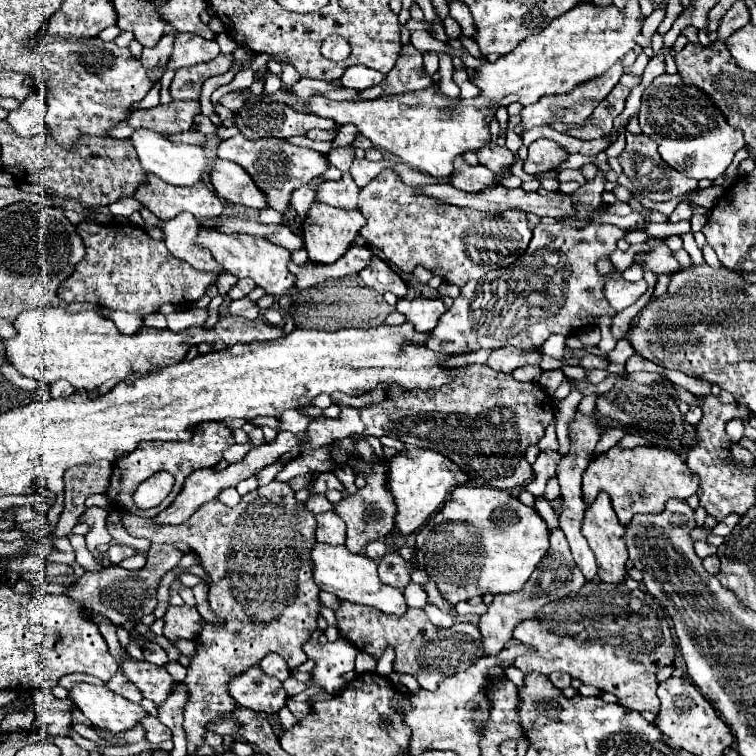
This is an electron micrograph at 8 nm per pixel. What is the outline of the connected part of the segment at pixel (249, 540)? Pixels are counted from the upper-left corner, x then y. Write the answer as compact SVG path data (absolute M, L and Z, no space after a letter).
M271 481L265 487L257 487L255 491L241 497L237 507L227 507L219 499L205 503L181 525L155 525L151 519L141 519L131 513L123 513L123 527L133 537L149 539L151 543L173 543L185 541L193 553L201 557L201 565L211 577L209 585L209 607L211 611L223 619L225 627L203 621L203 627L194 639L195 655L189 659L187 677L183 685L187 687L189 699L185 703L185 721L183 729L189 743L201 747L205 743L207 725L217 721L237 709L235 701L227 691L227 679L247 671L251 663L259 663L267 651L275 651L283 655L289 663L289 669L307 661L303 651L303 643L311 637L317 629L317 615L319 615L319 587L311 579L311 565L307 563L307 549L315 543L315 515L305 509L303 503L297 503L293 497L291 487L287 483Z

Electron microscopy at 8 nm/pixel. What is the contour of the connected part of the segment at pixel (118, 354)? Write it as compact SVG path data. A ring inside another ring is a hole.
M31 309L23 311L13 323L17 335L5 339L5 351L9 363L25 377L37 379L39 383L55 383L59 379L69 381L77 389L87 391L109 391L119 379L127 381L127 375L139 373L145 375L151 371L151 365L177 363L189 351L189 347L203 341L221 341L225 345L251 345L255 341L279 339L285 333L281 327L265 323L265 319L245 319L245 317L221 317L221 323L213 329L191 327L181 333L171 333L167 329L141 327L133 335L121 333L111 319L101 317L97 311L65 313L63 309ZM187 337L187 339L185 339Z

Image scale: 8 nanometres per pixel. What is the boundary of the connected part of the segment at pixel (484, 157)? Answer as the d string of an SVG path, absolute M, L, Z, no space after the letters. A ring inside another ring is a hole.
M487 141L485 147L475 151L475 155L479 157L479 163L485 165L487 169L491 169L493 173L503 171L503 167L511 167L515 161L513 153L507 147L497 145L495 141Z

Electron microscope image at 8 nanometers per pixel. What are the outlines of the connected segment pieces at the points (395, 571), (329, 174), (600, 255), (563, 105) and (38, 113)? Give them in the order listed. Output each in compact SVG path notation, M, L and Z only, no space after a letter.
M397 551L387 553L379 563L379 577L393 587L407 587L411 583L411 569L417 569L415 561L405 561Z
M328 163L328 169L326 172L324 172L320 177L313 179L310 182L310 185L315 185L315 187L326 180L339 180L342 177L342 172L335 168L333 165Z
M563 221L537 225L529 247L513 265L489 271L481 279L471 279L461 289L453 307L441 315L429 339L429 347L439 353L455 355L505 345L529 351L531 347L541 347L549 335L561 333L569 337L579 329L599 327L599 351L613 351L617 341L609 329L615 309L607 303L603 287L607 279L623 279L623 273L611 271L601 275L597 271L597 261L607 259L625 233L625 229L615 225L597 223L589 223L583 229Z
M621 61L615 63L607 75L601 75L599 79L591 79L587 83L581 83L579 87L575 87L575 91L567 93L567 95L547 95L543 99L539 99L539 103L533 103L533 105L527 105L523 107L523 115L521 115L521 121L519 121L519 127L525 131L529 131L533 125L553 125L553 123L565 123L565 125L579 125L579 123L585 123L591 115L591 111L609 95L609 91L619 83L619 77L623 73L623 67L621 67Z
M33 91L17 109L9 111L5 121L21 137L35 137L37 133L45 131L45 111L47 111L45 95L39 95L39 91Z

